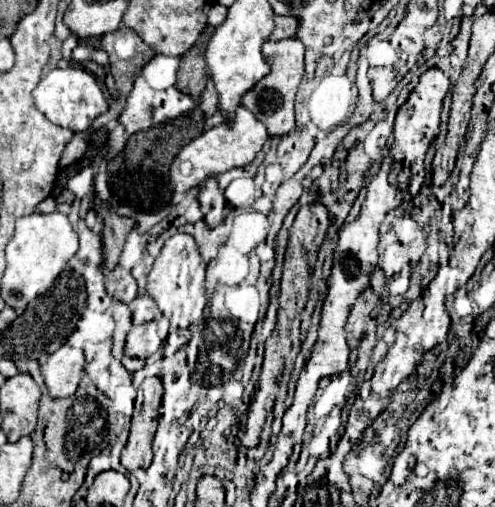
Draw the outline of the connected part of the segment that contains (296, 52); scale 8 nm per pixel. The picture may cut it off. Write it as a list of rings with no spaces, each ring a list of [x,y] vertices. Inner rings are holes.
[[[287,38],[287,40],[277,40],[271,42],[267,40],[263,44],[263,56],[271,66],[271,74],[267,74],[263,80],[259,80],[241,100],[241,104],[267,126],[269,136],[285,136],[287,132],[291,132],[295,128],[295,94],[299,88],[299,82],[305,74],[305,64],[303,64],[303,56],[305,56],[305,46],[301,40],[297,38]]]

